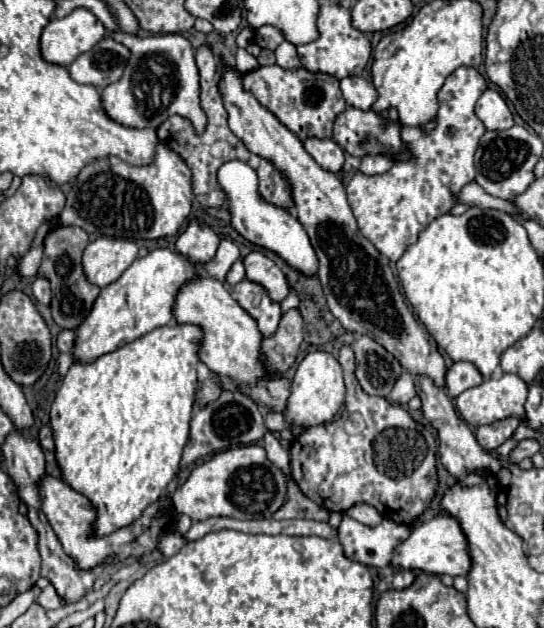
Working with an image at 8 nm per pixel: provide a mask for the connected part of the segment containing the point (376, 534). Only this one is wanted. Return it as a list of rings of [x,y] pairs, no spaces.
[[[343,513],[339,525],[339,543],[343,545],[347,559],[373,567],[387,567],[393,549],[407,537],[409,527],[399,525],[393,519],[383,519],[377,527],[367,527]]]

